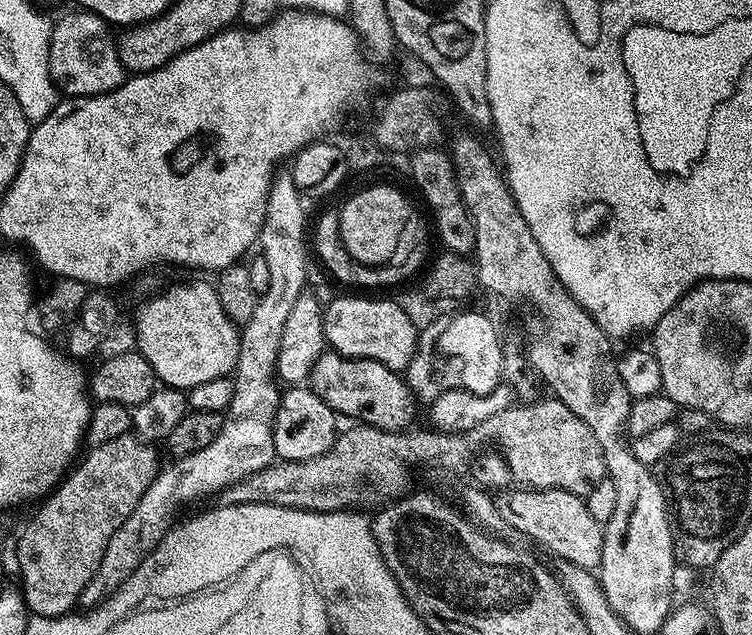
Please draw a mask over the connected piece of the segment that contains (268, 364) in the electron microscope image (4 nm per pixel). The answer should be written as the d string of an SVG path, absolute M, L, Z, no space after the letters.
M280 174L273 179L258 241L259 255L266 258L266 266L270 269L270 286L259 293L254 314L250 314L250 318L240 328L240 349L234 369L234 398L230 398L230 406L223 413L222 430L218 430L218 438L214 438L210 446L189 456L173 459L169 468L168 465L161 467L156 473L154 482L150 482L146 494L142 494L130 518L126 518L126 522L122 522L122 526L110 534L102 562L80 595L79 603L84 604L85 609L103 602L133 574L139 563L177 523L179 512L187 504L204 500L207 496L215 497L226 486L246 478L254 470L262 470L277 459L272 423L282 395L281 389L276 389L278 350L282 346L286 318L290 318L294 302L298 302L298 298L306 291L307 268L310 265L310 244L304 241L303 202L302 194L296 189L291 175Z

